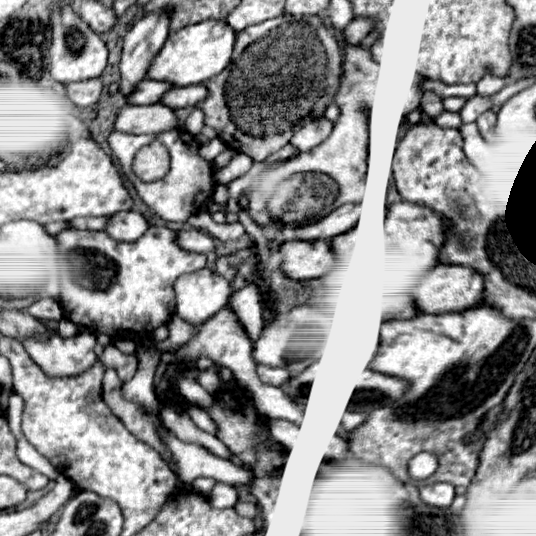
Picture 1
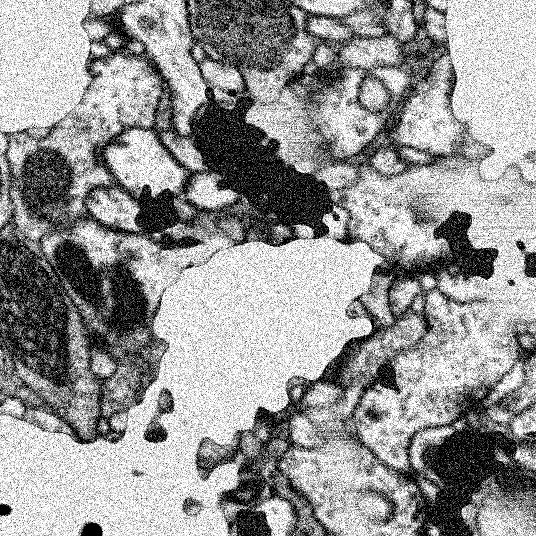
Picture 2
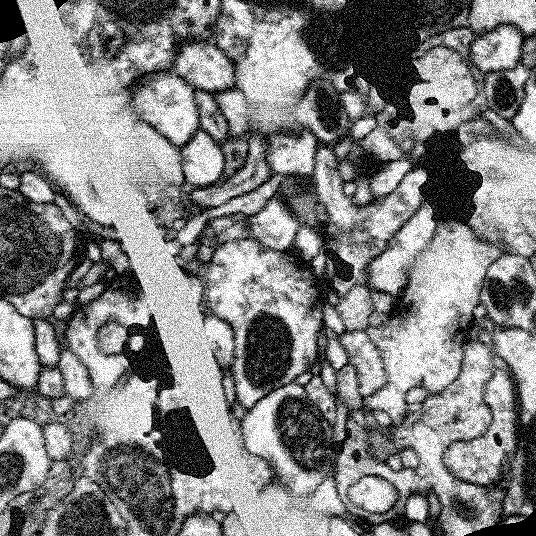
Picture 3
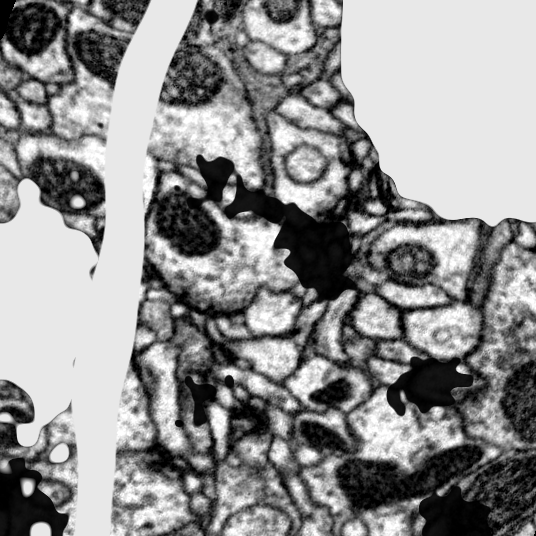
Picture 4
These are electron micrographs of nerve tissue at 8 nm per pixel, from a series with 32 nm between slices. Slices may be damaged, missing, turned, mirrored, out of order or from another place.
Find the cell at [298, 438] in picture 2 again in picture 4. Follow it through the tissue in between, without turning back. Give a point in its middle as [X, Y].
[192, 481]

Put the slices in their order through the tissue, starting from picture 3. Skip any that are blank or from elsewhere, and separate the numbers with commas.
3, 4, 1, 2

